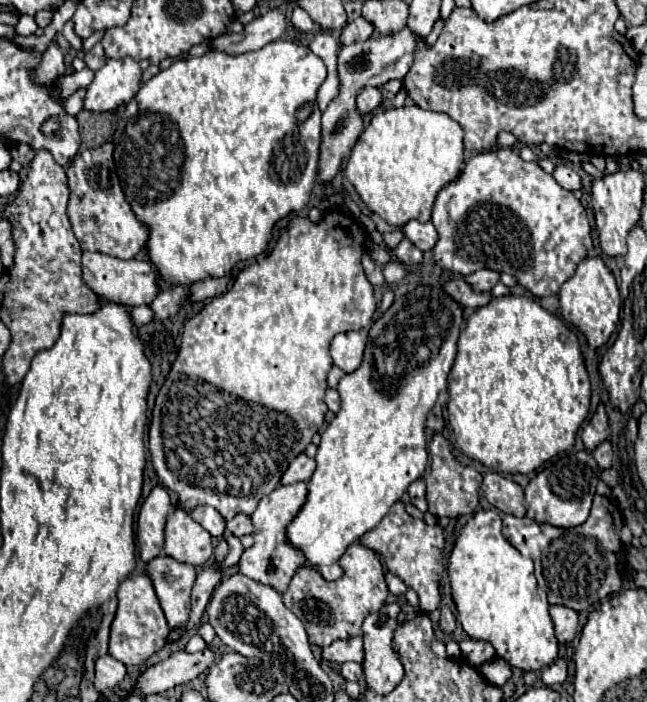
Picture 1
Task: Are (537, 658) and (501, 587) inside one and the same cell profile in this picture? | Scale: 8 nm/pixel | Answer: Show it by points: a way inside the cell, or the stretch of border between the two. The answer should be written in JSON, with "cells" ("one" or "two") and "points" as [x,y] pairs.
{"cells":"one","points":[[540,657]]}

